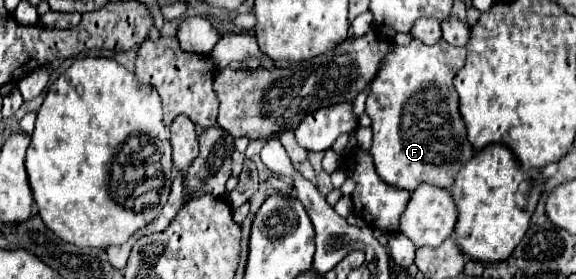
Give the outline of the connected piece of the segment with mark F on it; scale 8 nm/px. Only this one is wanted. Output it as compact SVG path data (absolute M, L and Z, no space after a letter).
M412 39L410 45L394 47L388 53L366 99L374 133L370 155L384 183L406 191L414 191L422 183L448 189L460 167L474 155L452 85L464 61L466 47L452 47L446 41L424 45Z

